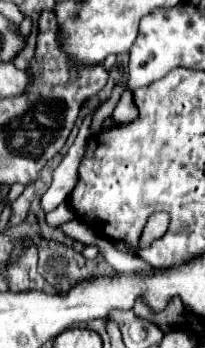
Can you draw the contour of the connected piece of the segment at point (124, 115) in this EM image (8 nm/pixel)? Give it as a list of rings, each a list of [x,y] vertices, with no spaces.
[[[124,93],[122,99],[120,99],[120,103],[116,105],[116,109],[112,113],[112,119],[116,119],[118,123],[128,123],[128,121],[136,119],[136,115],[138,115],[138,109],[134,105],[132,95],[130,93]]]

